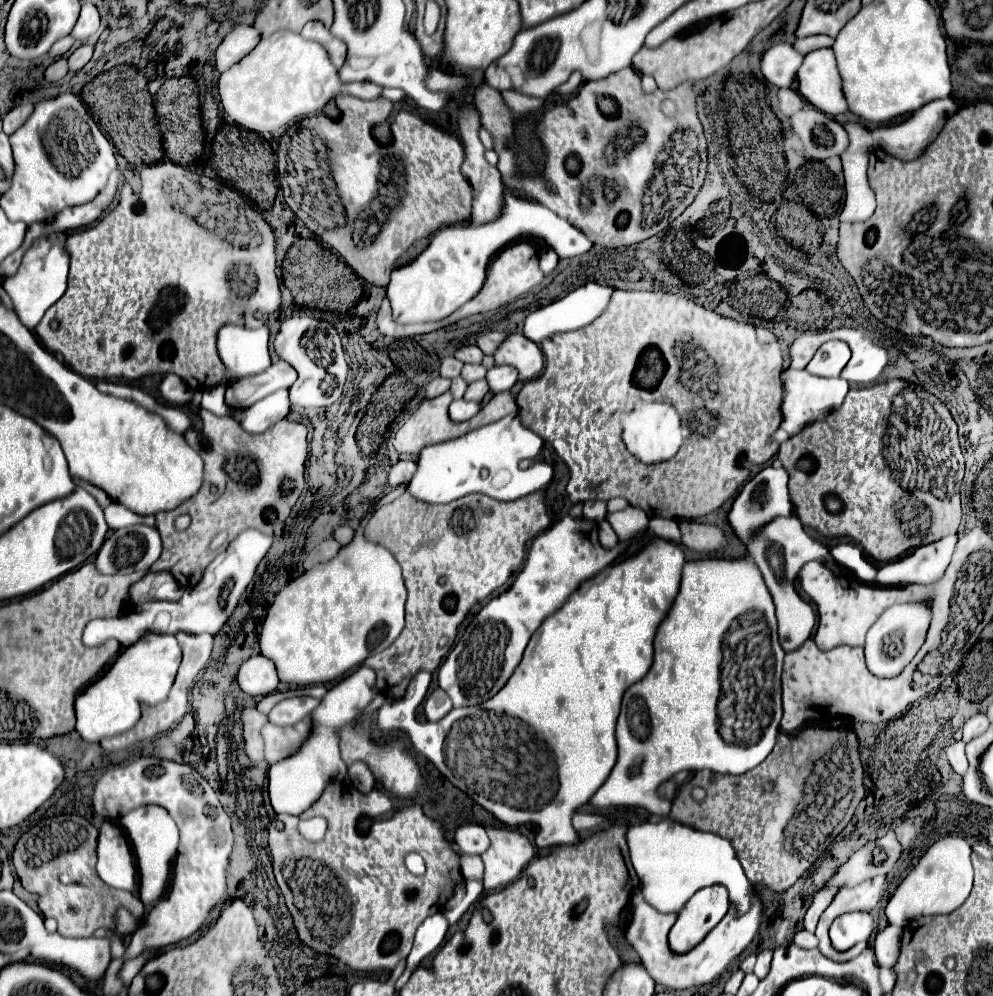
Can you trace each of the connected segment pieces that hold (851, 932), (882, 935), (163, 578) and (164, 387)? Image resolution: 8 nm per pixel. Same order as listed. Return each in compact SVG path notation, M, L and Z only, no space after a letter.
M846 912L830 926L830 940L836 950L848 950L858 942L866 942L874 930L872 912Z
M886 926L882 932L876 934L874 952L880 966L894 968L900 956L900 940L902 940L902 928L898 926Z
M150 572L138 584L134 584L130 590L133 604L141 604L148 600L178 602L180 596L182 596L182 588L174 580L174 576L168 572L158 572L158 574Z
M168 374L164 376L164 380L158 384L158 394L164 402L168 404L178 404L178 406L184 406L190 402L192 398L192 390L188 388L188 384L178 378L176 374Z

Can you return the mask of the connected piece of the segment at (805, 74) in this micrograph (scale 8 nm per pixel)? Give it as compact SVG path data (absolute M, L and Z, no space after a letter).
M820 48L806 54L796 78L800 94L818 110L832 116L844 114L848 110L838 64L830 48Z

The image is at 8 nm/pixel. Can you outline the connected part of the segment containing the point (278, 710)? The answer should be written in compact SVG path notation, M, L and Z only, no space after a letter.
M300 696L300 698L286 698L282 702L278 702L272 712L270 712L270 722L278 724L278 726L286 726L286 724L296 724L298 720L306 718L314 708L318 706L316 698L310 696Z

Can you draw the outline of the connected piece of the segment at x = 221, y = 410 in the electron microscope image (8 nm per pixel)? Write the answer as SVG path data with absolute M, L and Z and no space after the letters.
M220 384L220 386L214 386L210 390L204 390L202 394L202 402L200 406L218 414L218 416L226 416L226 414L232 414L232 408L226 404L224 400L224 394L226 394L226 388L228 384Z

